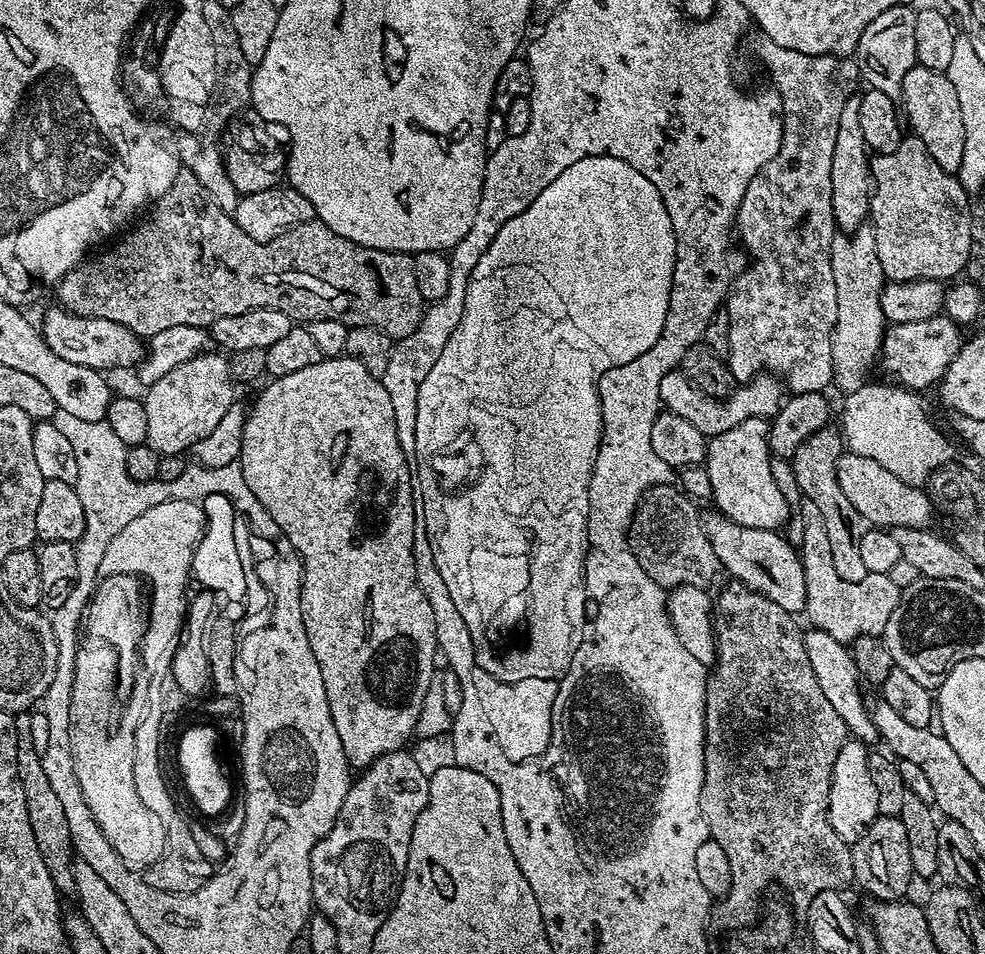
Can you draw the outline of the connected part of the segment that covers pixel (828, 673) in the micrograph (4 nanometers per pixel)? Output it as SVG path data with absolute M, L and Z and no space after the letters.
M809 629L804 635L807 657L813 667L818 686L822 694L829 699L830 706L841 715L849 735L864 744L873 745L879 737L876 723L873 722L868 704L864 702L860 692L860 677L853 659L851 649L841 640L834 639L820 629Z

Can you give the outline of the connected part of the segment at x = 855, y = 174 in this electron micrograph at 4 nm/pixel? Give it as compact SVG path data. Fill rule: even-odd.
M854 94L838 114L838 138L834 141L834 158L830 166L832 179L832 209L836 227L841 233L851 234L865 223L870 212L872 178L870 175L870 149L862 138L862 117L858 115L860 96Z

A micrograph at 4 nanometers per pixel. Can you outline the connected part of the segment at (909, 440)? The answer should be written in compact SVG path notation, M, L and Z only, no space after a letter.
M869 383L856 392L847 393L844 404L844 428L842 427L842 440L847 451L862 454L862 458L874 458L878 466L886 466L890 474L902 478L907 484L923 485L932 475L935 468L949 463L953 459L952 448L948 440L928 421L922 405L916 401L917 393L903 386L887 388L884 384Z

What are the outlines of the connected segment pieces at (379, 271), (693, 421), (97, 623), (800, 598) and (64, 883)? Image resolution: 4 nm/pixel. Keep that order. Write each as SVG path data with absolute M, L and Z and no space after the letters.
M182 170L176 175L174 186L170 186L170 190L166 190L166 194L162 194L162 198L158 198L155 204L151 205L150 211L143 217L143 220L144 224L137 223L135 225L137 228L133 232L125 231L115 243L108 246L113 246L113 248L105 247L100 250L105 250L105 252L97 251L95 254L89 255L80 261L77 268L71 268L64 275L54 288L54 293L56 292L57 298L60 299L57 300L59 307L79 316L106 318L106 322L118 322L118 326L126 326L126 330L130 330L135 336L141 338L151 338L154 334L162 334L162 330L170 330L170 326L208 328L218 318L230 318L230 314L246 314L246 310L255 308L273 308L282 310L282 314L286 314L294 322L336 319L338 322L346 324L349 329L373 327L374 330L384 332L396 342L404 340L410 334L414 334L414 330L418 330L420 320L426 311L426 297L418 286L418 278L414 278L413 257L409 253L387 252L386 250L374 250L368 246L358 246L354 242L342 238L342 234L334 234L334 230L330 230L317 219L287 228L281 236L263 244L246 235L236 225L235 219L229 213L218 210L218 206L214 206L214 202L210 198L210 194L206 194L206 190L202 190L198 178L194 178L194 174L187 170Z
M675 370L662 379L660 403L667 411L678 414L678 418L686 418L686 422L690 422L690 426L694 426L694 430L698 430L705 438L722 434L738 426L738 422L746 418L771 418L775 416L782 403L782 385L775 376L755 376L751 384L743 385L742 392L744 396L733 394L727 399L716 399L704 390L696 388L680 370Z
M114 574L105 576L96 585L92 599L86 609L86 636L89 641L100 641L108 644L116 652L117 684L115 695L120 698L128 696L136 684L136 668L138 672L138 649L140 637L146 627L146 612L140 606L140 588L142 584L135 576Z
M705 511L702 516L704 533L714 546L721 569L733 580L739 580L748 588L762 593L770 602L778 602L782 610L793 614L804 612L806 606L806 574L800 561L800 553L792 548L771 528L751 528L742 526L730 518L720 515L719 511Z
M15 713L15 769L18 773L18 780L22 782L22 794L25 795L26 814L29 815L30 830L33 831L34 842L37 843L38 854L42 857L42 862L46 865L46 870L50 873L51 881L59 893L71 893L73 886L74 849L70 830L67 825L66 814L63 813L63 805L60 804L59 797L47 781L46 770L42 768L40 753L33 748L33 738L31 737L30 718L31 713Z

